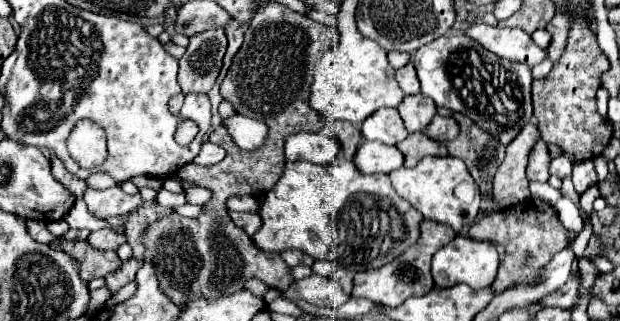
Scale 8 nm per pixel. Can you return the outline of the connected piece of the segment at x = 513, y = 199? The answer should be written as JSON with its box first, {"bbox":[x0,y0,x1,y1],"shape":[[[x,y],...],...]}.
{"bbox":[492,123,538,209],"shape":[[[528,123],[508,145],[506,159],[498,167],[494,177],[494,189],[492,189],[494,209],[506,209],[530,197],[526,165],[528,165],[528,151],[532,151],[532,143],[536,143],[536,139],[538,139],[536,125]]]}

